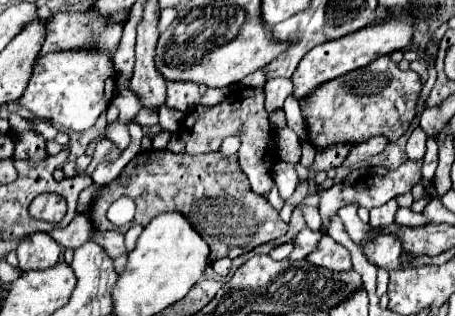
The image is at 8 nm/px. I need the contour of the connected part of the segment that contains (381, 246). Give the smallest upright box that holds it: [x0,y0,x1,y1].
[365,234,403,270]

